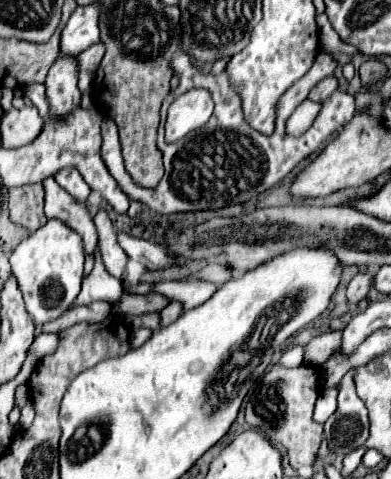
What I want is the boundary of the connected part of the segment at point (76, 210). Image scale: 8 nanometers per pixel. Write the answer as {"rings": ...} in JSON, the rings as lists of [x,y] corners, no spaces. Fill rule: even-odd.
{"rings":[[[46,178],[42,184],[46,190],[46,208],[44,208],[46,218],[62,218],[66,226],[72,226],[72,230],[82,236],[86,254],[94,254],[98,236],[96,236],[96,226],[92,222],[88,208],[76,202],[68,192],[64,192],[54,182],[54,178]]]}

